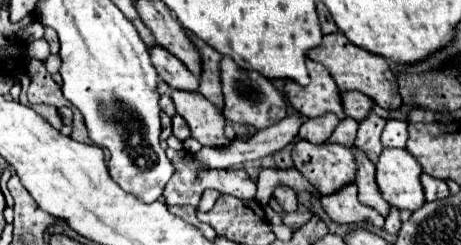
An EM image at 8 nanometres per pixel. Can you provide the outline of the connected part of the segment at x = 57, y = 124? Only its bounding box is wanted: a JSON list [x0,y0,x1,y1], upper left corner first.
[32,104,62,130]

